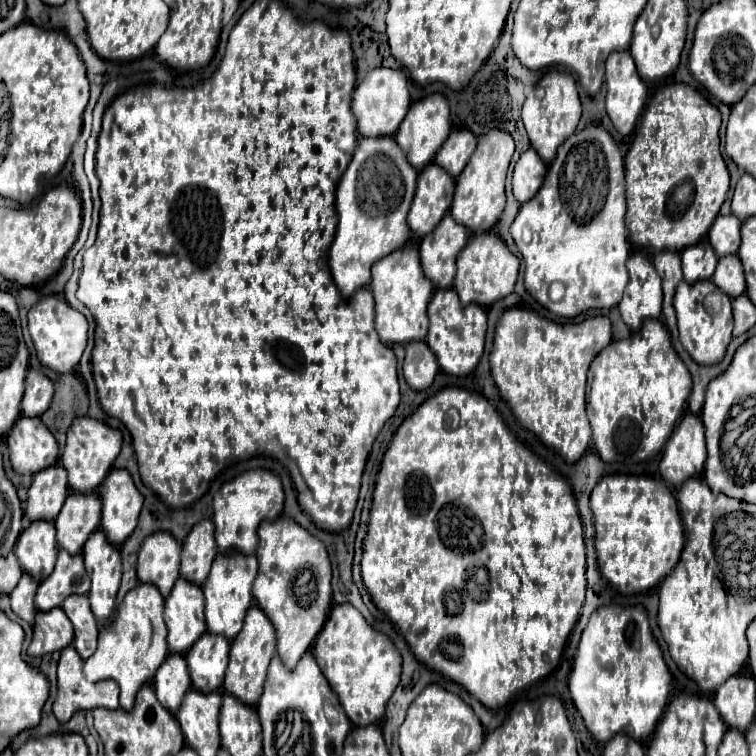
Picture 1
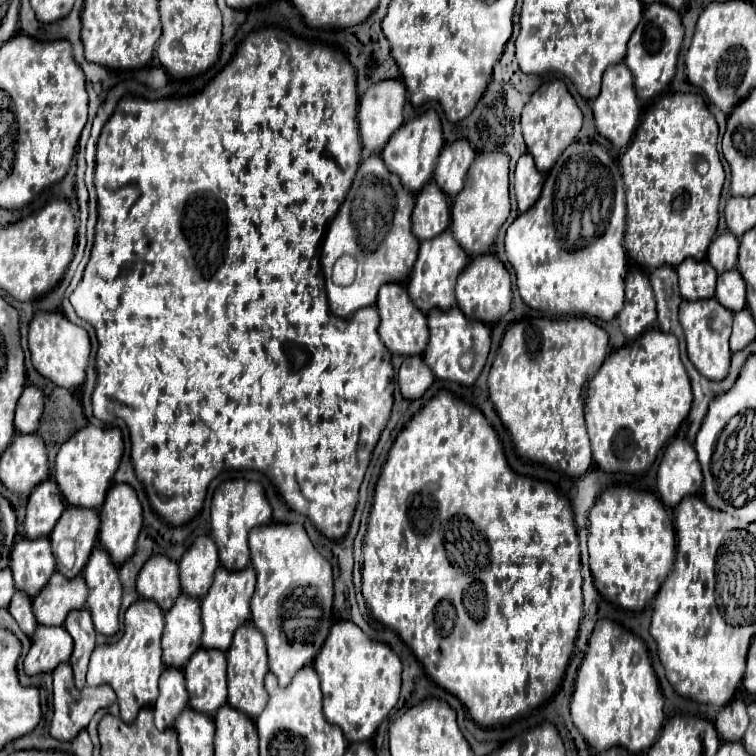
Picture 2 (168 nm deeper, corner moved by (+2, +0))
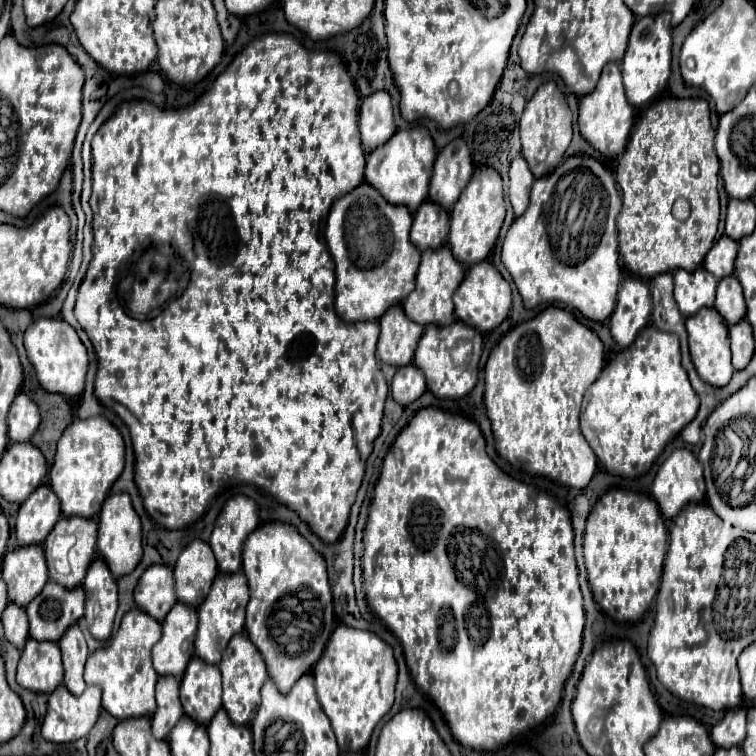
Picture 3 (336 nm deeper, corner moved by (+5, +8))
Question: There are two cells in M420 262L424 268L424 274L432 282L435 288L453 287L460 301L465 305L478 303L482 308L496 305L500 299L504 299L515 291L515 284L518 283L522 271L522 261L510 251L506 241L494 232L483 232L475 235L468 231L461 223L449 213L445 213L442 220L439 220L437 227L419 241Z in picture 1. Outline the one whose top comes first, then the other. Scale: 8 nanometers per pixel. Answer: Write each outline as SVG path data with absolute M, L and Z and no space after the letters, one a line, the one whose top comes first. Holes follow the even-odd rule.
M449 213L439 220L437 227L419 241L420 262L424 274L435 288L453 287L456 258L466 246L470 231Z
M483 232L482 234L471 234L466 246L461 249L456 258L457 270L453 279L453 288L456 291L460 301L465 305L478 303L482 308L488 308L490 305L496 305L500 299L504 299L515 291L515 284L518 283L519 275L522 271L522 261L510 251L506 241L494 232Z

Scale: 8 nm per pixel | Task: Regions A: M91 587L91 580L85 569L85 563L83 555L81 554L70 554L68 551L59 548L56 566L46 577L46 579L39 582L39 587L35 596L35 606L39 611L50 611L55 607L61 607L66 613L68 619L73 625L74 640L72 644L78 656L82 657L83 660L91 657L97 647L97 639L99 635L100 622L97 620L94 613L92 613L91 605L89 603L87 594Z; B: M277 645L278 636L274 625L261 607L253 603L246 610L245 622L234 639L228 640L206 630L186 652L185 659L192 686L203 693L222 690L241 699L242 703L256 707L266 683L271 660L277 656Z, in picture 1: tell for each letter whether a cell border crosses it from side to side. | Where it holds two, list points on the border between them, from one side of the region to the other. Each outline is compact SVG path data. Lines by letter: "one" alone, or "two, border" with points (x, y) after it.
A: two, border (86, 594), (72, 593), (61, 603), (61, 606)
B: two, border (231, 640), (222, 679), (222, 689)

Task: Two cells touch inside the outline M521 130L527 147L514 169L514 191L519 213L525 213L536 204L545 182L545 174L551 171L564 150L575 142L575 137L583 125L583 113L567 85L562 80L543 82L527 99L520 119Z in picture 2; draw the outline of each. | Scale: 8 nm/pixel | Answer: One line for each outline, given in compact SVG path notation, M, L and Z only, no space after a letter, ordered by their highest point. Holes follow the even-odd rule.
M562 80L543 82L529 99L527 99L520 119L521 130L527 147L532 155L535 167L543 175L548 174L564 150L575 142L575 137L583 125L583 113L574 97L570 95L567 85Z
M524 153L514 169L514 191L519 213L525 213L536 204L545 182L545 176L535 167L534 159Z

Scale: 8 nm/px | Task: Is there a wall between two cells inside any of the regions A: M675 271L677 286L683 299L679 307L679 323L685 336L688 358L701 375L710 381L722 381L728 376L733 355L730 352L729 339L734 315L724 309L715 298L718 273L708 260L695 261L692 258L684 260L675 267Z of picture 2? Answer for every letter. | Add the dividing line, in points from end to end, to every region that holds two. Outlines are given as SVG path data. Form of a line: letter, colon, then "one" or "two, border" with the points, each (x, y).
A: two, border (714, 298), (698, 299), (695, 301), (683, 300)

